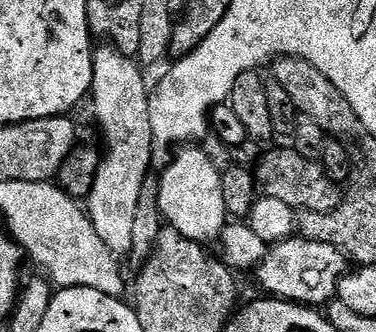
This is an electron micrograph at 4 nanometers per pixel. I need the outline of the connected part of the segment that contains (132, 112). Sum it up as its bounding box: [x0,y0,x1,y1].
[87,45,153,257]

